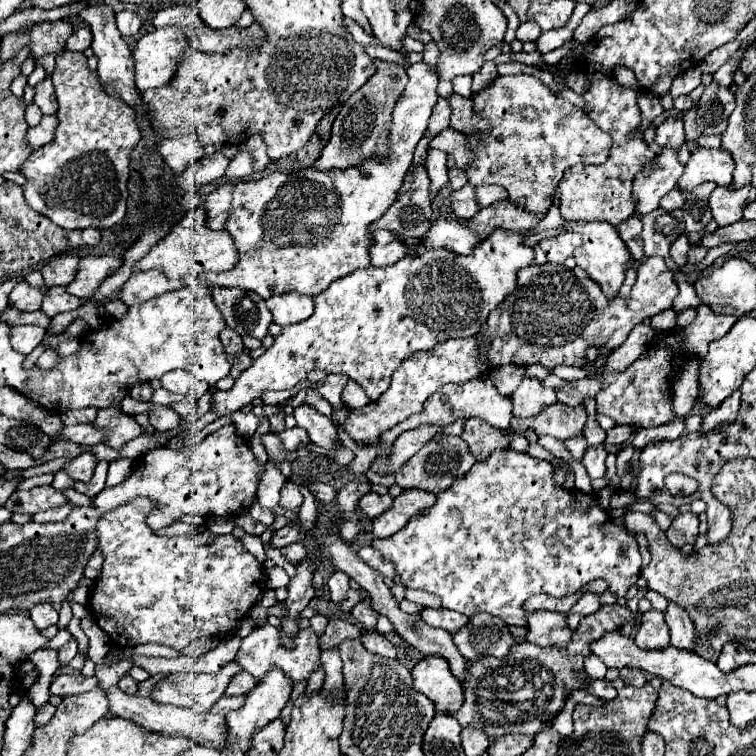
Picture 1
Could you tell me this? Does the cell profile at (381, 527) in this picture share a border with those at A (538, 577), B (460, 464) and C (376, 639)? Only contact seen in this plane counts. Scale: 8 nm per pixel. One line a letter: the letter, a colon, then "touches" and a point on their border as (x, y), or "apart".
A: touches (408, 521)
B: touches (421, 490)
C: apart

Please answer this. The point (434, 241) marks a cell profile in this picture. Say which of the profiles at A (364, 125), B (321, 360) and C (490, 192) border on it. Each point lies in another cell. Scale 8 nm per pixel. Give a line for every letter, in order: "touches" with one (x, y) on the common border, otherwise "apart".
A: apart
B: touches (454, 251)
C: apart

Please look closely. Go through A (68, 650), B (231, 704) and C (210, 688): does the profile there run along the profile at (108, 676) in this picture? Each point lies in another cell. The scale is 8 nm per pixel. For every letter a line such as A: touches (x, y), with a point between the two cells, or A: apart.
A: apart
B: touches (217, 713)
C: touches (178, 706)

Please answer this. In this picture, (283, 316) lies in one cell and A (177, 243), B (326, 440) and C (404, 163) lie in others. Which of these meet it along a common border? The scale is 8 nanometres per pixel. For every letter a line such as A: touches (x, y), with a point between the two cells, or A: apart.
A: apart
B: apart
C: touches (289, 292)

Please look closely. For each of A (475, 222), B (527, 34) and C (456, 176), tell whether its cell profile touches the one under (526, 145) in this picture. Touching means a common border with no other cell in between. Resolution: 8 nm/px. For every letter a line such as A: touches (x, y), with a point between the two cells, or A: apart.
A: touches (523, 208)
B: apart
C: touches (466, 176)

